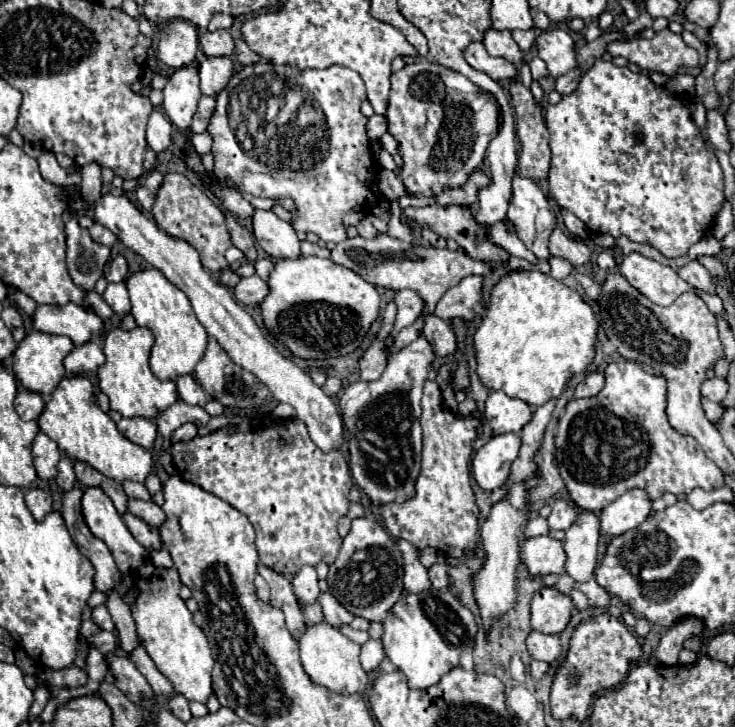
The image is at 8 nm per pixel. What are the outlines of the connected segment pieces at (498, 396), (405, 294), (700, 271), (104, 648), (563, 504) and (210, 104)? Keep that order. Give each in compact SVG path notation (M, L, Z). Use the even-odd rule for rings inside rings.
M490 391L484 415L494 433L518 433L532 419L532 407L522 399L508 397L504 391Z
M408 289L398 291L396 297L394 297L394 303L398 307L398 315L396 315L396 321L392 325L390 335L384 339L384 349L390 347L394 343L394 339L396 339L396 333L400 329L404 329L404 327L410 327L420 317L420 311L422 311L420 297L414 291L408 291Z
M690 261L688 265L680 267L680 269L678 269L678 275L680 275L684 281L688 281L690 285L698 287L700 291L704 291L704 293L710 293L710 295L716 293L716 291L714 291L712 277L708 275L708 271L706 271L698 261Z
M100 631L100 633L92 635L88 639L88 643L94 645L94 647L98 647L104 655L116 653L116 649L118 649L118 637L116 637L116 633L108 633L108 631Z
M556 499L552 501L552 513L548 517L548 527L566 531L576 521L576 515L578 515L578 509L568 499Z
M202 97L200 103L198 103L198 111L194 115L194 121L192 121L192 131L194 133L204 133L208 129L208 123L214 115L214 109L216 109L216 99L214 97Z

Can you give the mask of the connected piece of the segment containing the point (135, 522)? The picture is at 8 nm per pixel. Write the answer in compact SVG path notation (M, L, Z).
M126 513L122 519L128 525L128 529L134 535L134 539L142 547L146 547L146 549L160 549L162 547L162 539L160 539L160 529L158 527L152 527L152 525L144 523L142 519L136 519L130 513Z

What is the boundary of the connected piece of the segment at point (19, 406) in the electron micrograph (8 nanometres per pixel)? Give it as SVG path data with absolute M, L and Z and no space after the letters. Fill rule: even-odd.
M20 391L16 395L16 403L14 403L20 419L30 421L30 419L38 419L44 411L44 399L34 393L34 391Z

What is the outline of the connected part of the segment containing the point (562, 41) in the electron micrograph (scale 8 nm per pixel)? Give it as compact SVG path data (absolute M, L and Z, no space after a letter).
M564 27L546 29L536 39L538 57L546 61L552 77L562 77L576 67L576 41Z

